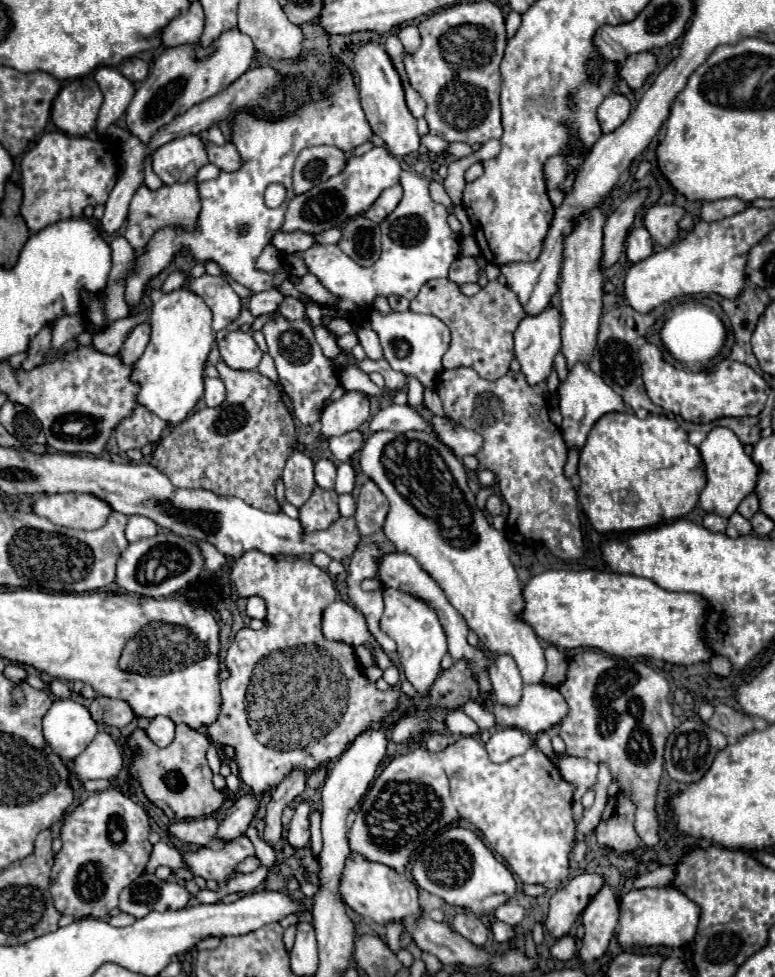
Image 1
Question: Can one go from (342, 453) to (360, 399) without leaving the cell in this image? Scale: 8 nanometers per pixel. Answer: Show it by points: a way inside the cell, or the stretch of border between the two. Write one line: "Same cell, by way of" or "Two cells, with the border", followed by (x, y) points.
Two cells, with the border (327, 440), (332, 436), (341, 436), (346, 434), (346, 432), (351, 432), (352, 430), (360, 430)

